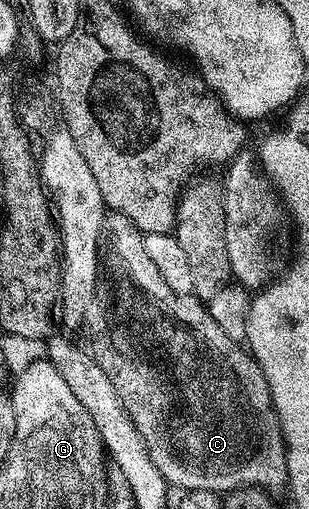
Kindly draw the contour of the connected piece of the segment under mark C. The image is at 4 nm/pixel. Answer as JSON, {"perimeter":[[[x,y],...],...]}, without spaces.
{"perimeter":[[[114,211],[106,214],[103,228],[103,266],[99,271],[99,286],[95,292],[96,302],[101,302],[101,332],[97,335],[97,351],[95,358],[99,369],[107,375],[107,381],[111,381],[111,386],[115,393],[119,395],[119,401],[131,419],[150,461],[155,469],[164,477],[166,484],[170,488],[181,487],[182,492],[187,491],[216,491],[218,493],[228,493],[237,490],[239,487],[259,487],[262,489],[274,489],[273,487],[284,488],[289,481],[287,473],[287,457],[285,456],[285,438],[279,425],[279,417],[273,408],[271,393],[259,365],[253,360],[252,354],[242,344],[231,341],[223,329],[219,329],[219,324],[215,322],[215,317],[211,317],[208,306],[196,297],[186,297],[176,295],[163,281],[159,269],[155,269],[155,261],[147,257],[145,248],[145,235],[133,224],[131,217],[123,217],[123,213]]]}

